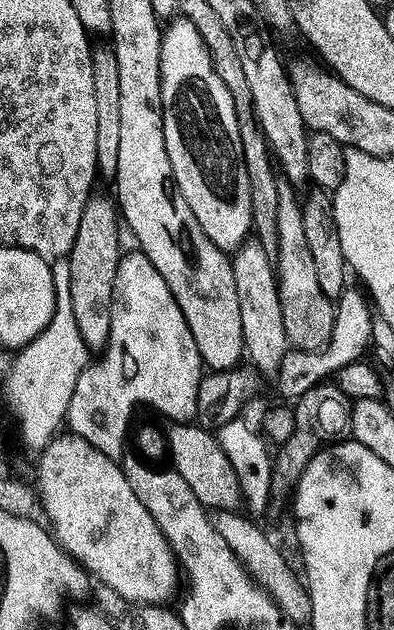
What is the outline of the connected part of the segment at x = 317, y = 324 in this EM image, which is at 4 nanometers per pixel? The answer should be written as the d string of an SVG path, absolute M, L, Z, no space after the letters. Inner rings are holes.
M280 183L277 198L277 254L273 257L273 265L279 282L281 318L285 320L288 345L300 352L316 352L318 348L327 347L327 339L333 334L335 304L317 283L317 270L313 270L309 242L305 242L301 200L295 197L295 192L292 185Z

